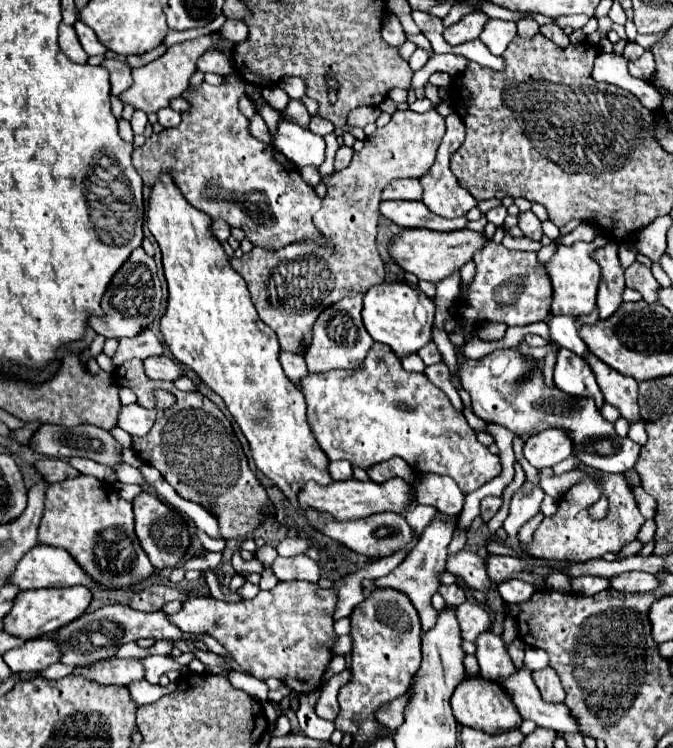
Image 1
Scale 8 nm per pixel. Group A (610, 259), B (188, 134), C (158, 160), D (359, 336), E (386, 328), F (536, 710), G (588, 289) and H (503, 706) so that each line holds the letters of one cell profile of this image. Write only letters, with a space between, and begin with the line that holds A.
A
B C
D
E
F
G
H

